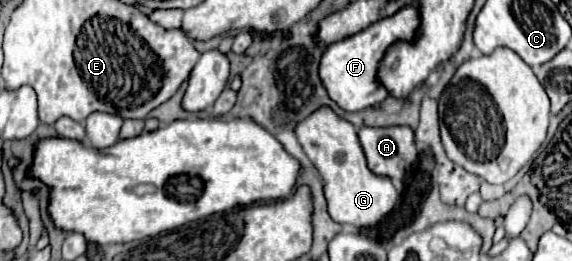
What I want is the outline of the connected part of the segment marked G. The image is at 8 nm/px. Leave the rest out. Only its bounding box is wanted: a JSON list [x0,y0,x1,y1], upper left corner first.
[294,107,400,229]

